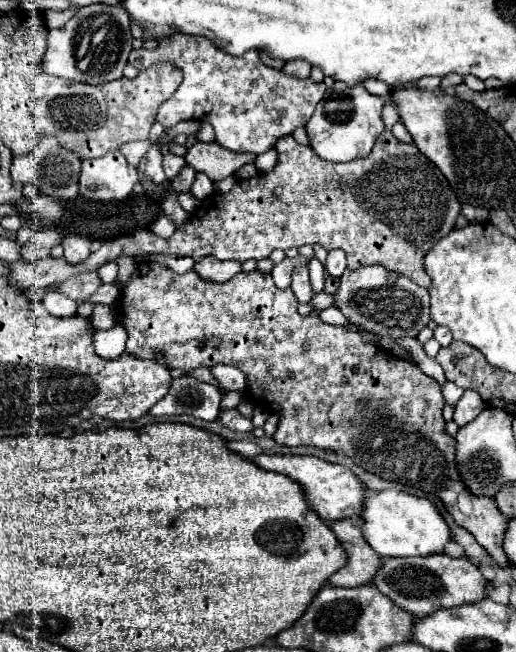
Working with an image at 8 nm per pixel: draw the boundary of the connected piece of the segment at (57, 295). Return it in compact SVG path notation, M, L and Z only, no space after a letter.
M52 288L52 290L46 292L46 298L44 298L42 304L44 304L46 310L48 310L50 314L54 314L54 316L72 316L72 314L76 314L76 308L78 308L78 304L76 304L74 300L66 298L66 296L64 296L60 290L56 290L56 288Z

